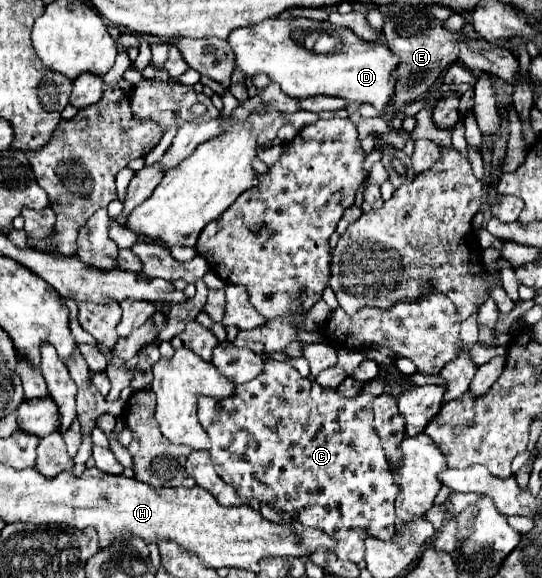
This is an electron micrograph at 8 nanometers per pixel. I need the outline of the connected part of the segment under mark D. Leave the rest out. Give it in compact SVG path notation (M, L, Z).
M268 18L260 24L234 30L228 36L230 48L236 54L236 68L246 76L266 72L284 94L292 98L308 96L336 96L348 102L372 104L382 112L394 98L396 78L392 70L398 66L398 58L388 46L380 42L362 42L346 26L330 26L330 22L306 20L306 18Z

